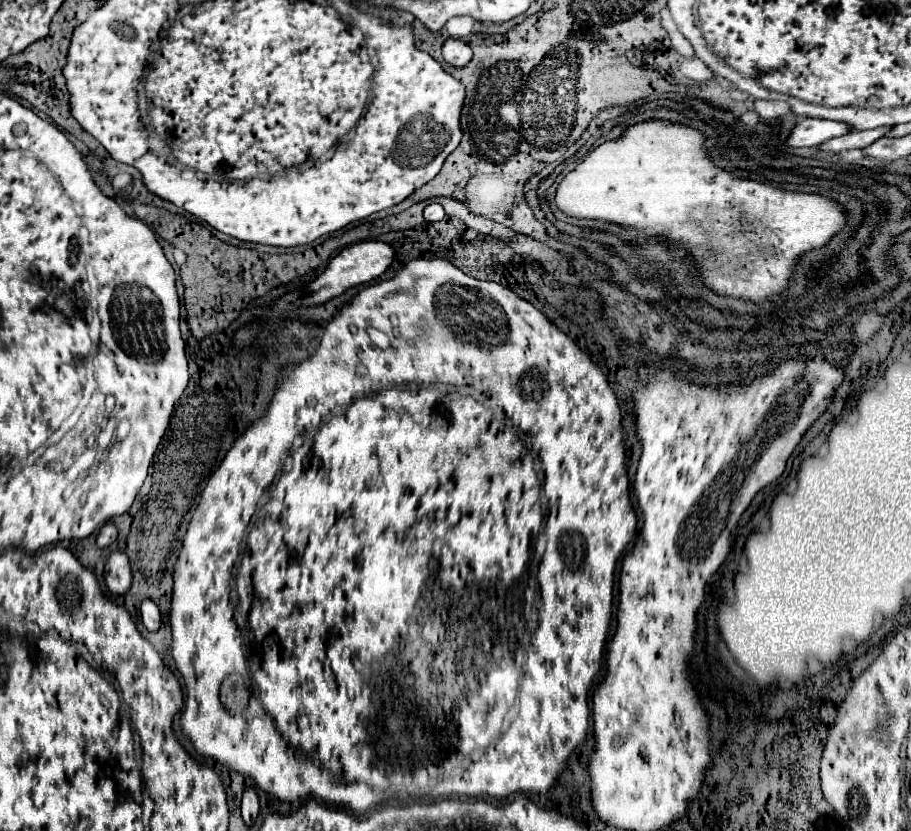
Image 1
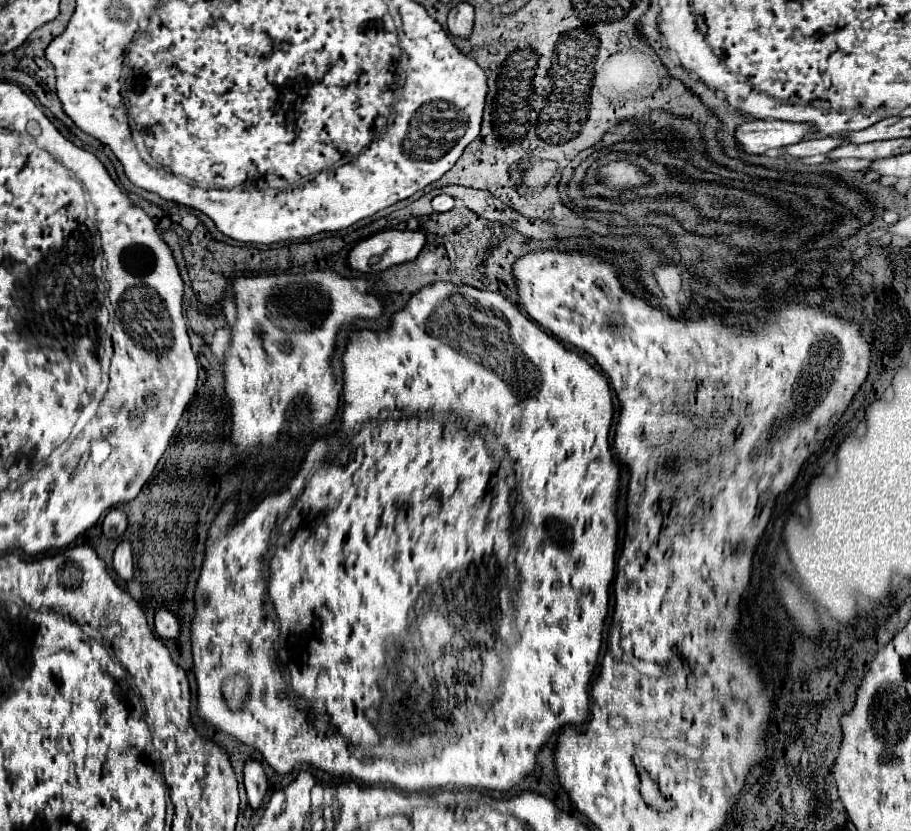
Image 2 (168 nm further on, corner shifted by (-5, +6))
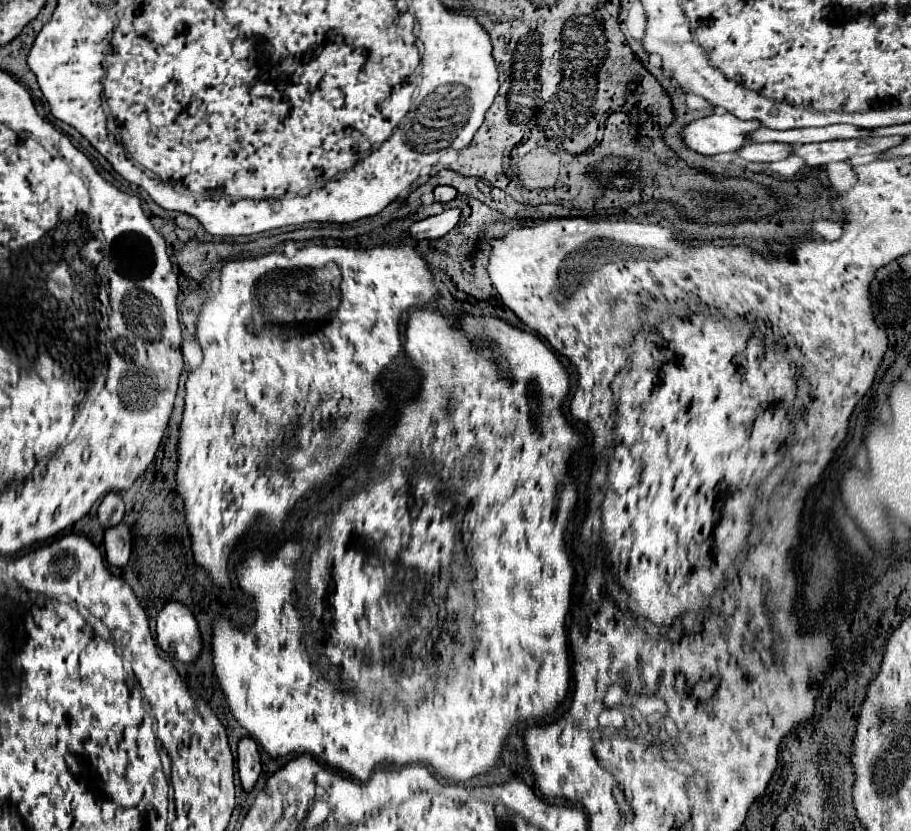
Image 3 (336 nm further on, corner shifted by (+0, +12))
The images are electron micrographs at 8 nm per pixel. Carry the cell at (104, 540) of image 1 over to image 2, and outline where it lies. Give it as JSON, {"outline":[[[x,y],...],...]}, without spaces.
{"outline":[[[111,509],[103,519],[103,535],[107,539],[119,539],[127,527],[127,517],[119,509]]]}

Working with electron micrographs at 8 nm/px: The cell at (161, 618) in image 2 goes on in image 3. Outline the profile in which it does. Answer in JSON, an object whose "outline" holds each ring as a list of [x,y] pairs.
{"outline":[[[166,603],[156,617],[158,645],[180,661],[194,661],[202,649],[198,623],[182,603]]]}

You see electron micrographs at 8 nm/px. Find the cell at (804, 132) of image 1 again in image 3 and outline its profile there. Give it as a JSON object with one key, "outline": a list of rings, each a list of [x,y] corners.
{"outline":[[[714,113],[710,117],[690,123],[682,137],[686,145],[702,155],[718,155],[726,151],[738,151],[750,143],[750,133],[760,129],[762,123],[742,121],[730,113]]]}

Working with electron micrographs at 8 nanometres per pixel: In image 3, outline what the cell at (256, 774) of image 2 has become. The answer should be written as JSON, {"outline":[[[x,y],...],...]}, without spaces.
{"outline":[[[250,737],[240,739],[236,763],[238,763],[238,775],[242,781],[242,787],[246,793],[250,793],[260,777],[260,753],[254,739]]]}

